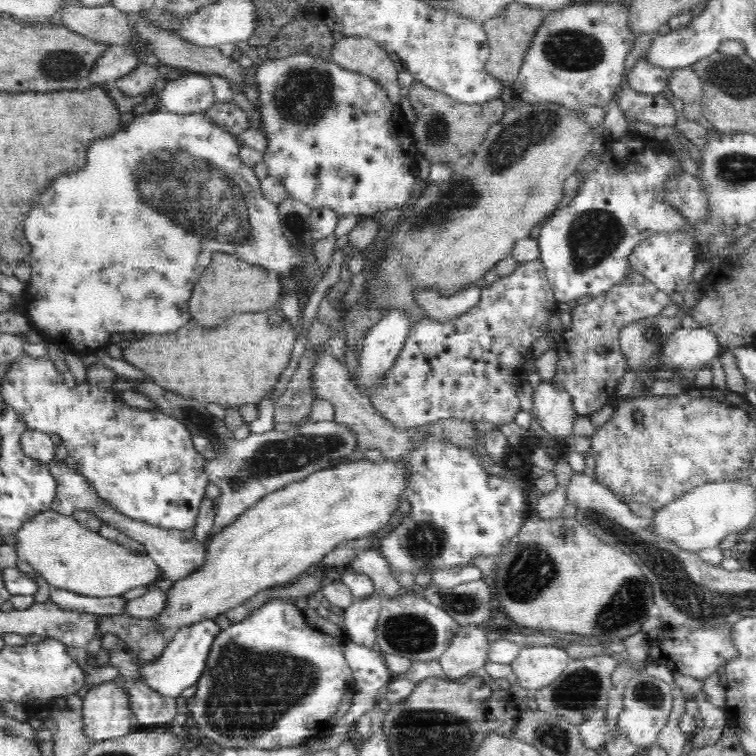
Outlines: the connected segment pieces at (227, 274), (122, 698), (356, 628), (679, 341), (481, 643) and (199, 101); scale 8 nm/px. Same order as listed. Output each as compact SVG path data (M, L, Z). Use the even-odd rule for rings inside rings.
M216 252L206 274L194 286L190 300L190 314L202 326L220 326L234 312L264 312L264 308L278 305L282 296L280 277L257 265L248 264L236 255Z
M106 681L91 688L83 698L84 734L92 743L126 736L136 728L131 701L116 681Z
M378 593L363 599L354 599L344 609L343 631L345 638L365 647L376 647L376 624L380 618L382 597Z
M679 326L668 336L658 354L657 360L667 364L670 370L689 376L697 369L702 369L712 358L719 356L720 348L717 335L710 332L706 327L691 329Z
M478 625L460 627L439 658L442 670L448 679L458 680L473 674L487 663L490 641L486 635L486 630L481 630Z
M188 74L179 80L163 80L158 89L162 108L174 114L206 112L215 100L210 77Z

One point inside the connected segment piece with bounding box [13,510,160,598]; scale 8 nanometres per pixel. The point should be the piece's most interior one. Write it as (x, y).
(68, 556)

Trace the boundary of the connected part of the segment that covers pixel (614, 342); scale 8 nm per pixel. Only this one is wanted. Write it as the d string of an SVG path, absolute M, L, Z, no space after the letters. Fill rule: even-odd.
M632 271L623 283L592 297L586 304L577 305L565 316L567 325L556 342L558 362L551 380L571 396L576 415L590 416L604 406L614 405L618 380L627 368L626 353L619 345L620 331L630 322L660 314L670 302L670 295L656 288L650 279ZM598 346L604 346L607 353L598 355Z

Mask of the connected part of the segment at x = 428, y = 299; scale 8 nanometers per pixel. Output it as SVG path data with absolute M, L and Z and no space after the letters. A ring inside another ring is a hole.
M476 285L466 286L462 291L456 291L454 295L438 295L438 291L432 287L415 292L415 300L419 307L423 308L423 314L431 319L446 322L460 316L478 304L481 297L481 289Z

